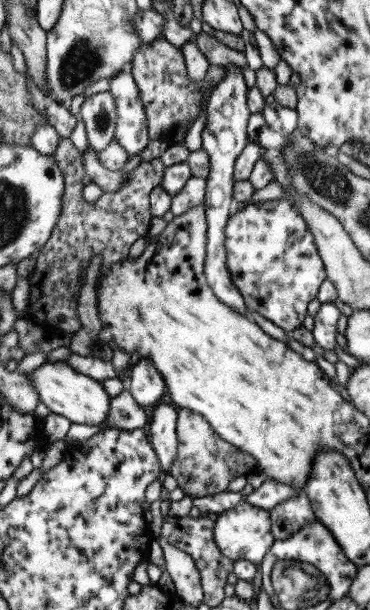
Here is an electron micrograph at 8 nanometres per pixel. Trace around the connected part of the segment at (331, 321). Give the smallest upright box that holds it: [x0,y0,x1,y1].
[311,302,343,351]

